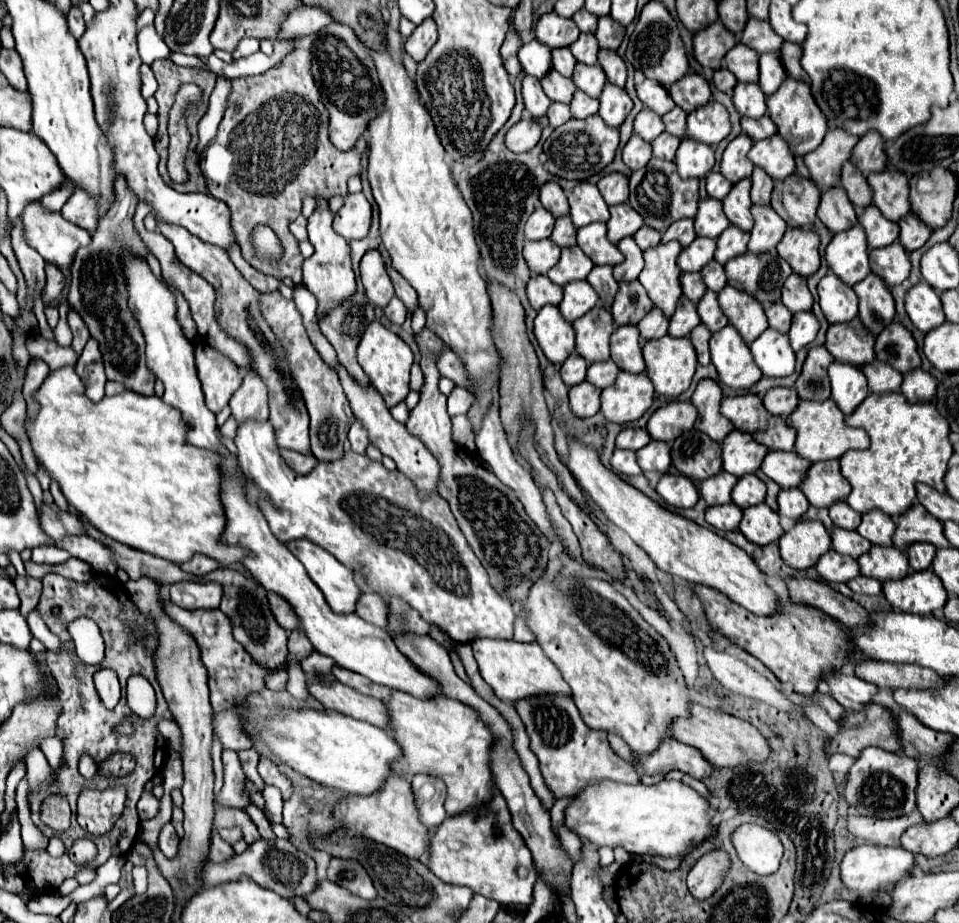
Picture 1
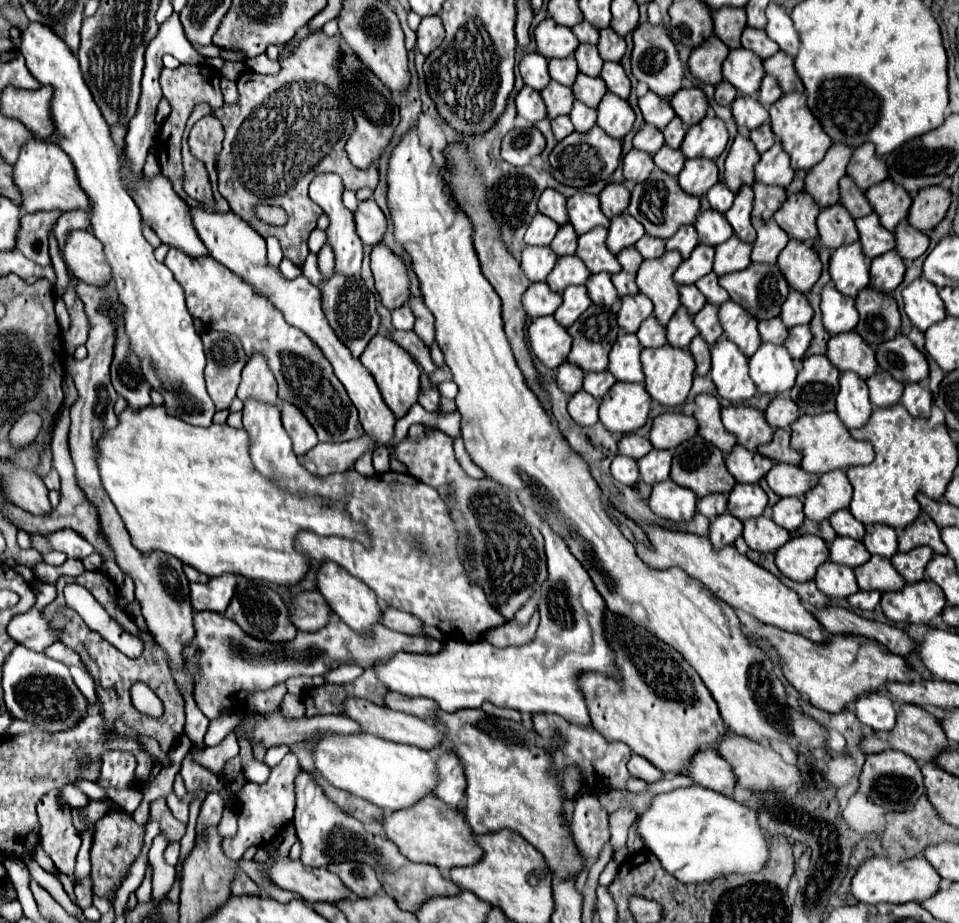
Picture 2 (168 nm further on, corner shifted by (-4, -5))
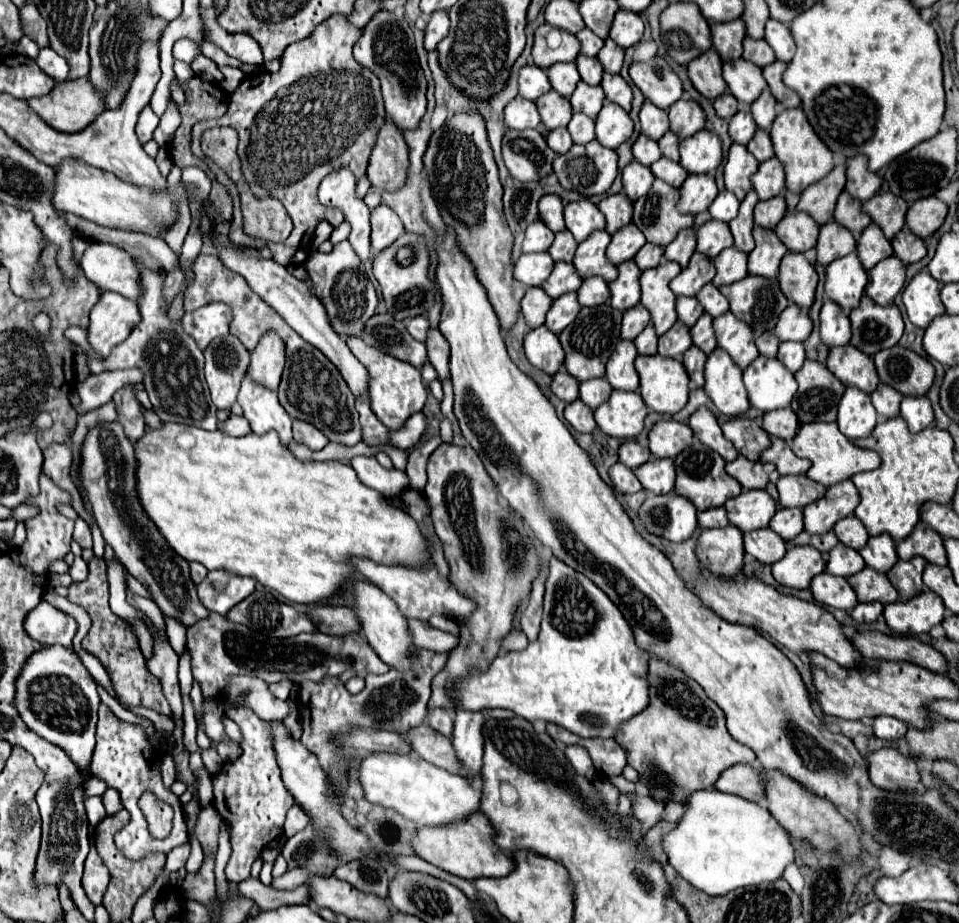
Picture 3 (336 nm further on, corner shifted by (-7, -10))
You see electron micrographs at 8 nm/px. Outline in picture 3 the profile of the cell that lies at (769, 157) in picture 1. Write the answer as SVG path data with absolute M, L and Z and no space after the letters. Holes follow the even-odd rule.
M777 157L761 163L759 171L751 177L751 183L761 201L781 195L785 191L785 173Z

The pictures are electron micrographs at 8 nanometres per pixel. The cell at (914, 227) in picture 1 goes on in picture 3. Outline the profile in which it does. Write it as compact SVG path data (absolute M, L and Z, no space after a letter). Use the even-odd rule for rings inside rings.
M903 227L891 241L893 245L893 255L899 257L903 261L903 265L911 265L911 263L917 263L925 257L927 249L921 241L921 237L913 235L907 227Z

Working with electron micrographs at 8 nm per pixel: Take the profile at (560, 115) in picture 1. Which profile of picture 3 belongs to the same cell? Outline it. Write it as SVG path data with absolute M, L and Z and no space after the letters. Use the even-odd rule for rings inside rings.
M559 127L559 129L551 131L551 133L547 135L547 145L549 145L557 155L567 153L567 151L571 149L571 145L573 145L567 127Z

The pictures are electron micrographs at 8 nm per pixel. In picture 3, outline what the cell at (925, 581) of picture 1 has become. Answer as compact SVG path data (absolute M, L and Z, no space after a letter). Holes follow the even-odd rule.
M931 591L915 595L911 601L895 601L885 605L885 621L893 633L921 635L943 621L943 601Z

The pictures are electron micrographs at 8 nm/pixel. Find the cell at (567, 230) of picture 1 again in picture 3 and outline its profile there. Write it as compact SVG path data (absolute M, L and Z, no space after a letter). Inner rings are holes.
M559 231L555 233L555 241L551 243L551 247L547 249L547 253L551 255L553 261L571 261L577 249L577 241L573 239L573 235L569 231Z

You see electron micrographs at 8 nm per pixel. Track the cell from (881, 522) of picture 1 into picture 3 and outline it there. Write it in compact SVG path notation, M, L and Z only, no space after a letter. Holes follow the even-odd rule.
M889 533L869 537L867 545L863 549L859 549L859 555L865 559L867 567L871 567L879 573L887 573L887 569L891 569L891 565L895 565L895 561L897 561L895 543Z

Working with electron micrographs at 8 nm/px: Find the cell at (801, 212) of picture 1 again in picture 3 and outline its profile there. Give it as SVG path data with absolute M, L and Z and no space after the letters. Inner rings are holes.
M793 213L785 215L779 225L775 227L775 233L779 241L793 253L803 253L817 243L819 235L819 225L811 221L807 213Z

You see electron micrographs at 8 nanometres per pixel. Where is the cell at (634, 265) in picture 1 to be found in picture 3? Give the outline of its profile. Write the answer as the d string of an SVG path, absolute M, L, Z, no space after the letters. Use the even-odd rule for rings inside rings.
M625 261L621 265L617 265L617 279L609 283L609 291L611 291L611 305L619 311L627 311L633 305L639 303L639 275L641 271L635 269L633 261Z

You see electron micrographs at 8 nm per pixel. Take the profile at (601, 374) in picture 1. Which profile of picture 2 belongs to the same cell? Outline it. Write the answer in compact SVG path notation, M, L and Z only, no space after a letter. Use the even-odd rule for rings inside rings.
M604 370L604 372L588 372L584 376L584 390L588 394L592 394L594 398L602 398L614 386L614 382L616 382L616 378L608 370Z

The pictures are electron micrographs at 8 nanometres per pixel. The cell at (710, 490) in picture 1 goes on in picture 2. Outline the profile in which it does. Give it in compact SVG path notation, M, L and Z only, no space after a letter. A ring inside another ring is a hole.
M712 492L712 494L698 500L698 512L702 512L710 520L724 514L726 506L728 506L728 500L722 492Z

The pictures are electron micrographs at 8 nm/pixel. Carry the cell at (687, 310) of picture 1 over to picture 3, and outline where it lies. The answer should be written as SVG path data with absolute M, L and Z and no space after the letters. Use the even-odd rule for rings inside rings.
M677 321L665 335L659 337L659 349L657 353L663 357L671 357L671 359L681 359L683 353L691 347L691 335L689 329Z

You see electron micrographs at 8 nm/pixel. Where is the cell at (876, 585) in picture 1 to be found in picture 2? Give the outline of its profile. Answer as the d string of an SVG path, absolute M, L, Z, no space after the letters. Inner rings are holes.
M872 590L872 592L856 592L854 596L848 598L850 604L854 608L862 608L862 610L874 610L876 604L880 602L880 592Z

